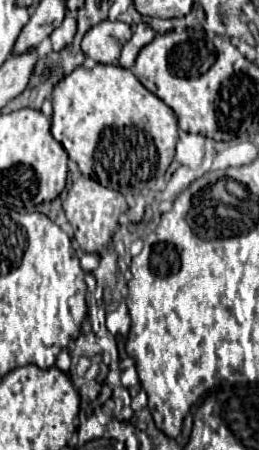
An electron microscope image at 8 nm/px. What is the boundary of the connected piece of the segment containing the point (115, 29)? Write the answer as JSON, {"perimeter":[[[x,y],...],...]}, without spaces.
{"perimeter":[[[101,21],[89,29],[81,41],[81,49],[95,63],[115,63],[123,45],[131,39],[131,27],[123,21]]]}

